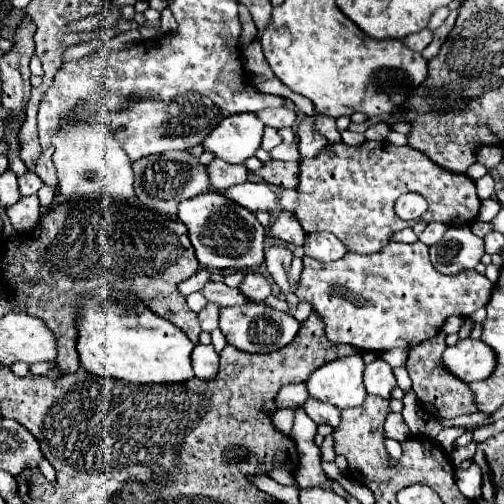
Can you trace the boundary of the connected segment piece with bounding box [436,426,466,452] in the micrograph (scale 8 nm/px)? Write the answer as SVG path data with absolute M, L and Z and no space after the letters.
M452 426L452 428L442 428L442 432L438 434L438 444L440 444L440 448L444 450L444 452L450 452L450 448L454 446L454 442L456 442L456 438L458 436L462 436L466 432L466 428L462 428L462 426Z

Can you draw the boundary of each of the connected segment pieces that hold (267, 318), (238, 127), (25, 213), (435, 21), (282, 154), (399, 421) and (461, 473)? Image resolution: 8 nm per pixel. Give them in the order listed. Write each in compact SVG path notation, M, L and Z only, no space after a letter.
M246 302L240 306L230 306L230 308L220 308L220 330L226 336L228 344L232 344L238 350L244 352L256 352L256 354L268 354L274 350L284 348L294 340L298 334L300 322L292 318L286 312L274 310L266 304L256 304L256 302Z
M234 114L210 132L204 148L230 164L242 164L260 148L264 128L264 122L256 114Z
M24 196L18 204L10 206L6 210L12 226L16 232L28 232L32 230L38 220L40 220L40 204L38 204L38 196Z
M441 7L437 9L430 18L430 22L427 26L428 29L434 31L436 28L440 27L446 20L450 13L448 7Z
M298 140L292 142L292 144L280 144L274 148L274 152L270 152L272 158L276 160L292 160L292 162L298 162L300 156L298 156Z
M388 414L386 416L386 422L384 422L384 432L386 432L386 438L392 438L392 440L406 440L410 436L410 430L402 418L402 414Z
M472 464L472 468L468 468L468 470L458 468L456 484L466 498L480 500L482 498L482 468L478 468L478 464Z

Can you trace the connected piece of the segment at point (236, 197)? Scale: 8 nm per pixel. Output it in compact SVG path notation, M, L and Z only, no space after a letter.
M244 182L234 188L222 190L222 194L234 200L236 204L248 208L250 212L256 212L256 210L278 212L280 210L280 204L276 202L276 194L266 182Z

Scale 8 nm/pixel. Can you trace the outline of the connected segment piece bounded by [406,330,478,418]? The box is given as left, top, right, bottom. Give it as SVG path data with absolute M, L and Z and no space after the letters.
M438 332L434 338L414 346L408 354L408 374L412 380L412 388L420 400L420 406L430 412L436 418L456 418L462 414L474 414L478 412L478 406L474 406L474 392L470 392L470 386L464 380L456 380L454 374L446 372L442 364L442 352L446 350L446 332Z

